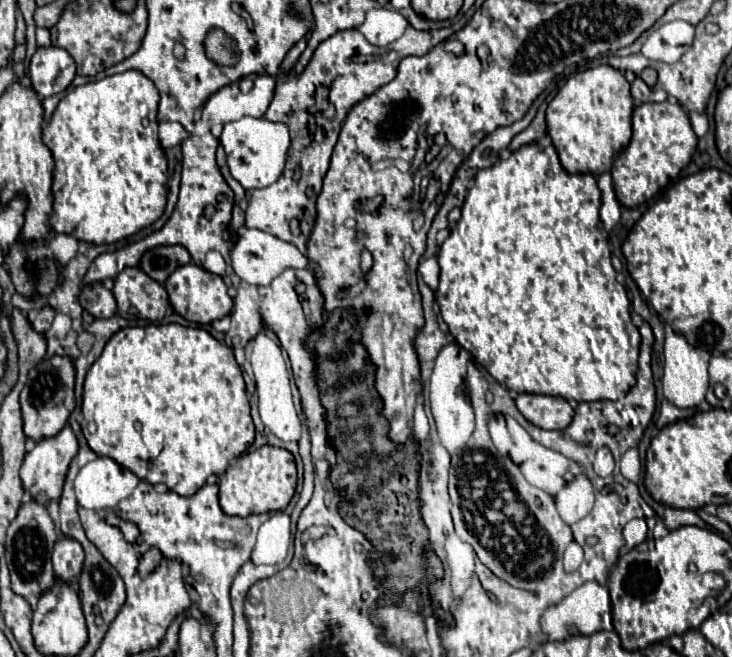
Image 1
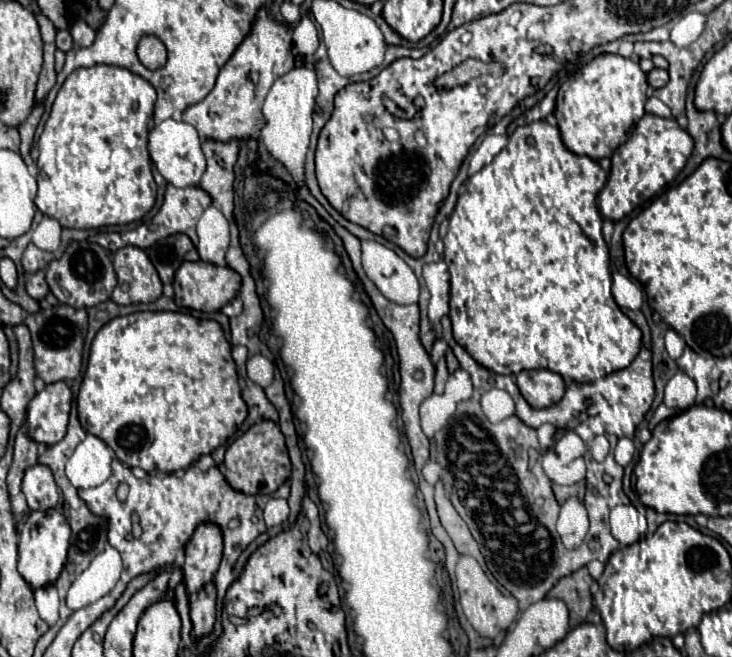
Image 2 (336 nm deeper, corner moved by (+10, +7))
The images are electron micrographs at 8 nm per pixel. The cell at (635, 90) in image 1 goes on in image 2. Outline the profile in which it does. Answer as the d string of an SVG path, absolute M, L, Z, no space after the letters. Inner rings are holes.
M654 68L654 70L648 72L648 84L650 84L652 90L662 88L666 82L668 82L668 72L666 72L666 70L658 70L658 68Z

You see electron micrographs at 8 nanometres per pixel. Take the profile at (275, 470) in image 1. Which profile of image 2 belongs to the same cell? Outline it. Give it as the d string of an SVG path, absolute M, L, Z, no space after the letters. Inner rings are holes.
M262 420L238 436L226 450L222 474L226 482L242 494L274 494L290 476L290 458L280 428L270 420Z

